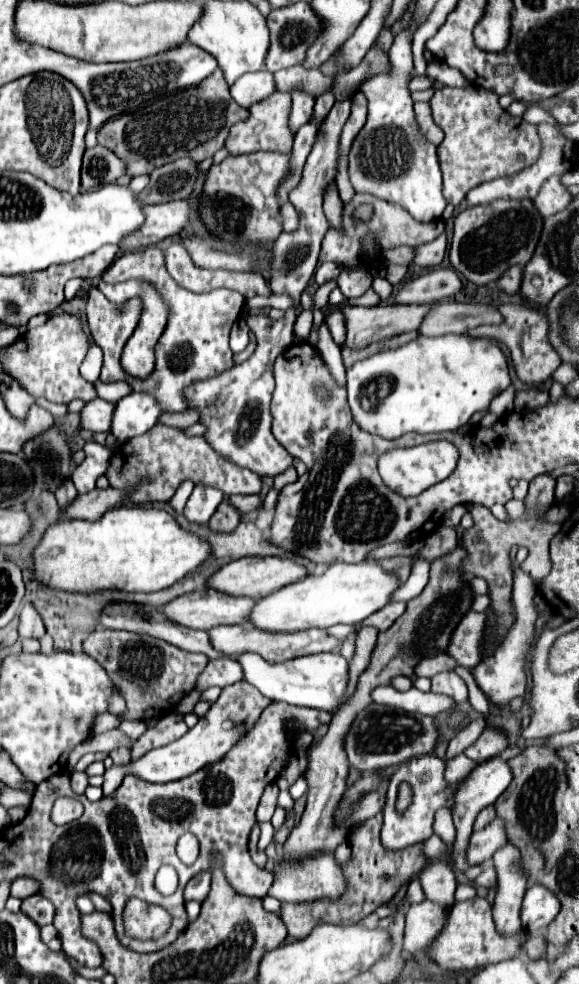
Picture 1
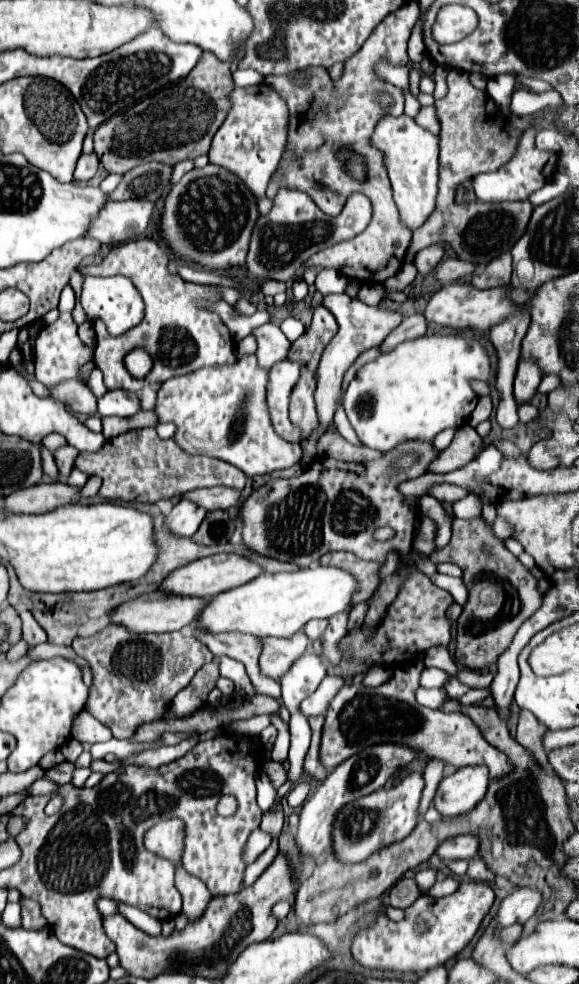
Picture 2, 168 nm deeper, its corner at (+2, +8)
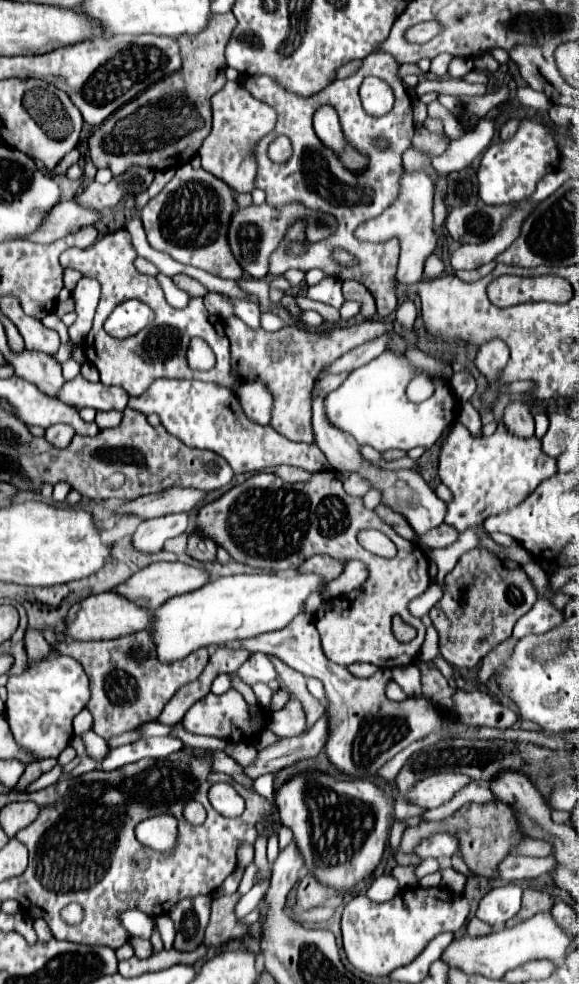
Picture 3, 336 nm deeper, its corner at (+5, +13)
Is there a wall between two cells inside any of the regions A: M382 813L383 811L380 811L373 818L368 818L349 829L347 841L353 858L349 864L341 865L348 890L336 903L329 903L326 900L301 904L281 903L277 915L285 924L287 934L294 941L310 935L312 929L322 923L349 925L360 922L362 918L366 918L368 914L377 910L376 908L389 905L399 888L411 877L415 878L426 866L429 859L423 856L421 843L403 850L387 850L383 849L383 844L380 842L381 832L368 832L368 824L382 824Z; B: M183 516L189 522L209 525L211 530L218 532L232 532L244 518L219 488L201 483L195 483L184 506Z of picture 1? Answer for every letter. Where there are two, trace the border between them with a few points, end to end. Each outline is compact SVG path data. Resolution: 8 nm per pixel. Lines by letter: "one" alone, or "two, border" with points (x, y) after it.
A: one
B: two, border (226, 498), (215, 508), (207, 524)

